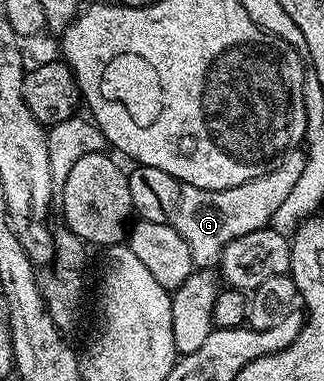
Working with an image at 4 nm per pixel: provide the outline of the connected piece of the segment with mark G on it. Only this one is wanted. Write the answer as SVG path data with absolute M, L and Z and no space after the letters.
M304 148L292 149L273 171L259 180L240 184L239 187L211 192L191 185L182 186L180 207L174 225L191 249L194 266L201 269L212 266L209 264L220 260L227 244L243 235L266 228L280 204L291 195L292 188L303 175L307 157Z

